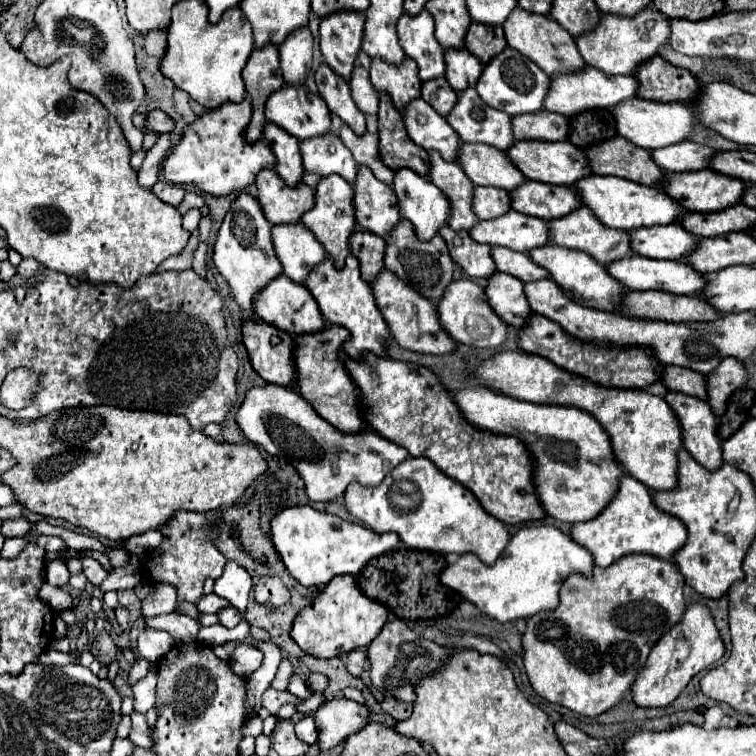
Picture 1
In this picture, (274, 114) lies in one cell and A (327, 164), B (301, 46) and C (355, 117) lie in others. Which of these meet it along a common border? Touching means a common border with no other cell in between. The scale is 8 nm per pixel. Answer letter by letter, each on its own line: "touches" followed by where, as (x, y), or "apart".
A: touches (314, 135)
B: touches (294, 84)
C: touches (325, 103)

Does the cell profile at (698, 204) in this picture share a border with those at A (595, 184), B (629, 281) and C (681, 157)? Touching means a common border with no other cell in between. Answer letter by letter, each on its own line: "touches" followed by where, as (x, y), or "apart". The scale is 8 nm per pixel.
A: touches (672, 198)
B: apart
C: touches (687, 172)

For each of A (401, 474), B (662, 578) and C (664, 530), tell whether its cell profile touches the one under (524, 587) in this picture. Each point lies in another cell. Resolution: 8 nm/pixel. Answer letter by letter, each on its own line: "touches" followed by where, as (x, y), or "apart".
A: touches (484, 561)
B: touches (559, 590)
C: touches (584, 548)

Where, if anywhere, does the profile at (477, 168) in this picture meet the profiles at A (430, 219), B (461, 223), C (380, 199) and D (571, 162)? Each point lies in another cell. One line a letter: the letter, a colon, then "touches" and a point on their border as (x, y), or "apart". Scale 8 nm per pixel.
A: apart
B: touches (465, 173)
C: apart
D: touches (515, 165)

